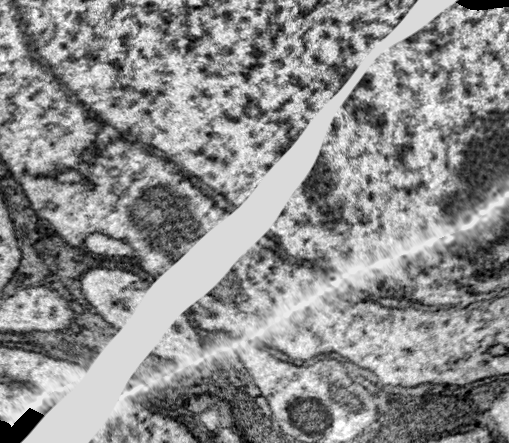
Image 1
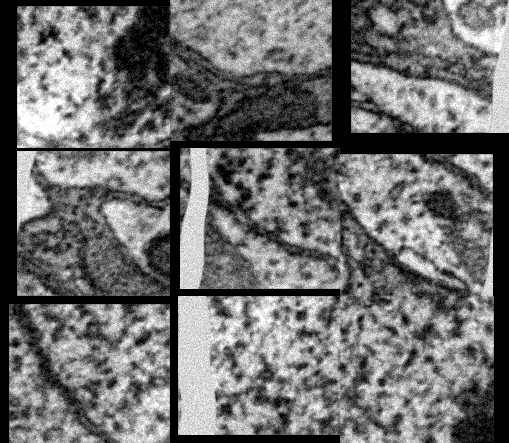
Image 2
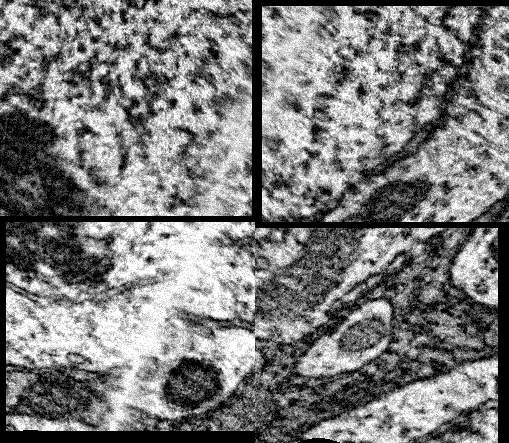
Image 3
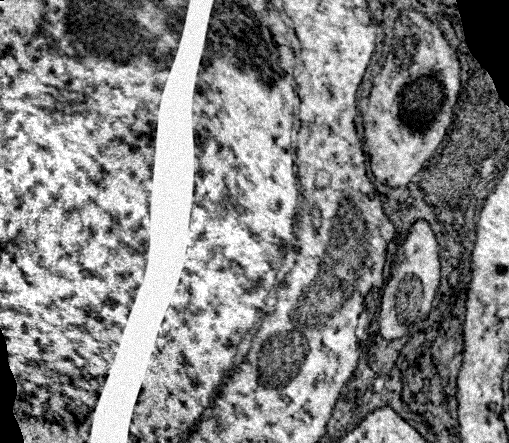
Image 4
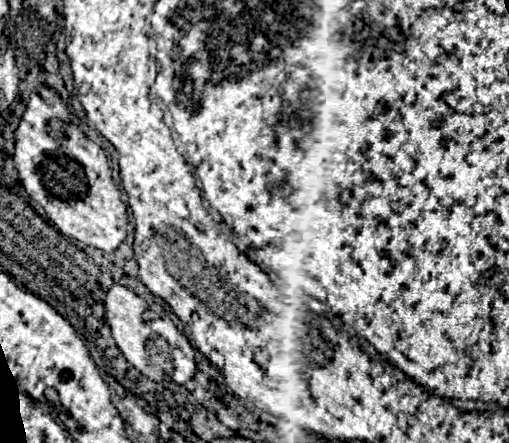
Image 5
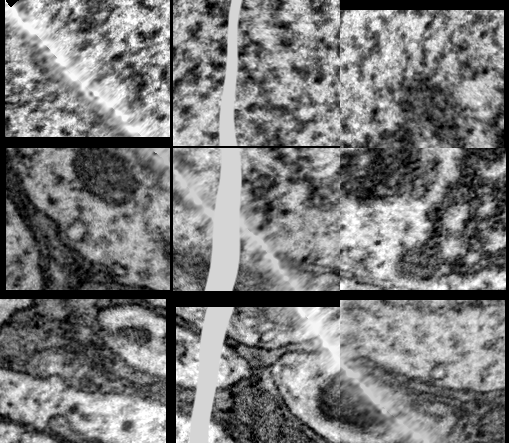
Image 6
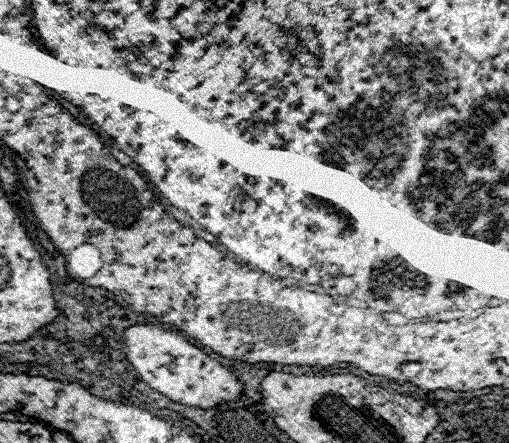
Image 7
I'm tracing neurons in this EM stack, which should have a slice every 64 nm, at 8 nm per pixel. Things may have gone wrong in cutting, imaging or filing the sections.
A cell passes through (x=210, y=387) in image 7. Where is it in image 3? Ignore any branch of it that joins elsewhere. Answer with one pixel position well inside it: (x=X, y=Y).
(x=342, y=350)

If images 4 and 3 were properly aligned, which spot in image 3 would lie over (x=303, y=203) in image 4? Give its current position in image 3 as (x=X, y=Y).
(x=245, y=246)

